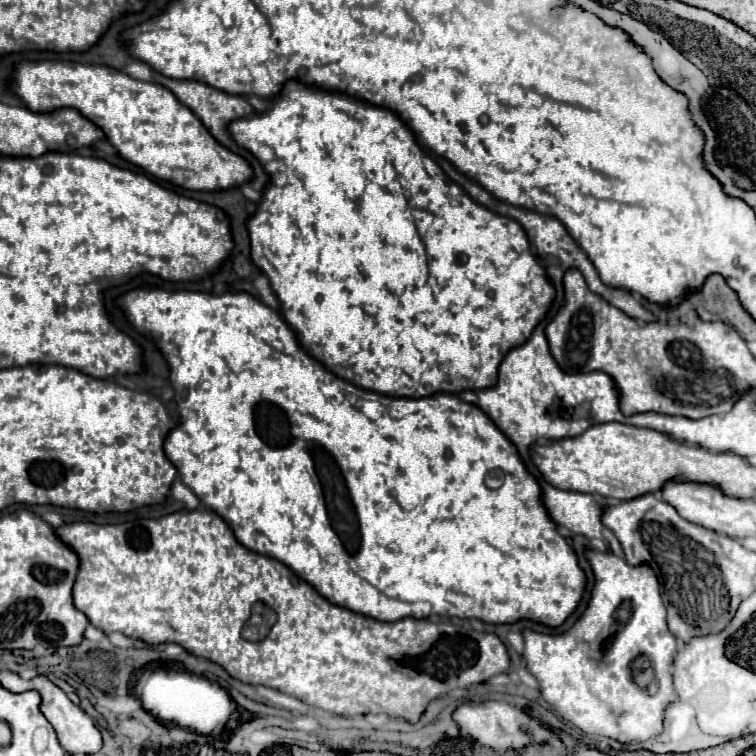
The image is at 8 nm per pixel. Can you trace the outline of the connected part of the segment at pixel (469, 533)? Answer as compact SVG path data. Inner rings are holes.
M135 289L135 291L129 291L121 301L119 305L123 307L123 311L127 313L129 317L129 323L143 335L151 335L159 349L165 353L167 361L169 361L169 367L171 367L171 385L175 389L175 403L177 403L177 409L179 409L179 425L167 435L165 439L165 453L169 457L169 461L173 465L177 465L177 471L179 471L179 477L183 479L183 483L193 489L193 493L203 501L205 507L209 507L211 511L215 511L217 515L221 515L229 527L233 529L235 537L239 543L243 543L247 549L255 551L255 553L261 553L261 555L267 555L267 557L275 557L279 559L281 563L287 563L287 567L291 567L301 579L305 579L307 583L311 583L325 599L329 599L331 603L335 605L341 605L341 607L347 607L355 613L361 613L361 615L367 615L367 617L373 617L377 621L399 621L399 619L405 619L405 617L413 617L413 619L427 619L431 615L439 615L439 617L459 617L459 619L479 619L479 621L485 621L485 623L491 623L491 625L501 625L501 623L517 623L521 619L529 619L529 621L535 621L535 623L541 623L541 625L547 625L547 627L559 627L567 621L567 617L571 613L575 613L575 609L579 607L581 599L583 599L583 593L585 593L585 585L587 585L587 577L583 573L583 569L579 567L579 561L577 561L577 555L575 555L575 549L567 543L567 539L559 533L559 525L551 519L551 515L547 515L547 509L543 507L543 499L539 499L539 495L543 495L541 491L541 485L539 481L529 473L527 465L521 461L519 453L517 453L517 447L503 435L503 431L499 431L499 427L495 427L495 423L491 423L491 419L477 407L477 405L469 405L465 403L463 399L459 399L457 395L447 395L447 393L439 393L439 395L433 395L433 397L425 397L425 399L393 399L389 395L381 395L381 393L375 393L375 391L367 391L367 389L361 389L361 387L355 387L353 383L345 381L345 379L339 379L335 373L331 373L323 363L319 363L315 357L311 357L303 345L299 343L295 331L283 321L283 317L269 309L265 303L261 303L259 299L251 297L249 293L239 293L239 295L231 295L231 293L225 293L225 295L209 295L209 293L195 293L195 291L163 291L163 289ZM491 469L501 469L505 473L505 481L499 489L489 489L485 485L485 475L491 471Z

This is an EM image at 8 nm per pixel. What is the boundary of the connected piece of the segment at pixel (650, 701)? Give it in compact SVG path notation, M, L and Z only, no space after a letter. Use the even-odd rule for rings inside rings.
M589 551L587 559L595 573L595 587L591 593L591 603L579 617L575 627L563 635L541 635L535 631L525 631L525 661L527 669L537 677L541 685L541 695L551 703L567 721L577 725L589 735L600 735L615 739L619 743L641 743L657 737L663 731L663 711L673 703L673 659L677 655L677 641L667 627L665 605L659 593L659 581L649 565L629 567L625 559L613 555L611 551L599 553ZM605 641L611 641L603 649ZM637 657L647 657L655 671L657 685L637 685L633 679L631 663Z

